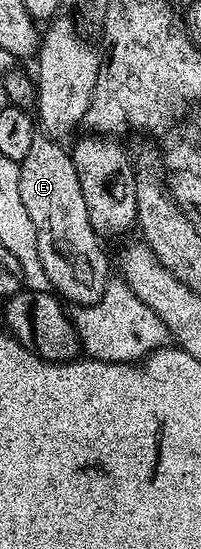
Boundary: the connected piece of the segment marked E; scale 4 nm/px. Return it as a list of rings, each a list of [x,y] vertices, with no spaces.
[[[44,134],[32,140],[27,157],[18,165],[19,194],[35,226],[36,249],[52,289],[68,303],[85,307],[101,300],[108,288],[109,264],[99,234],[91,226],[72,155],[58,144]]]

